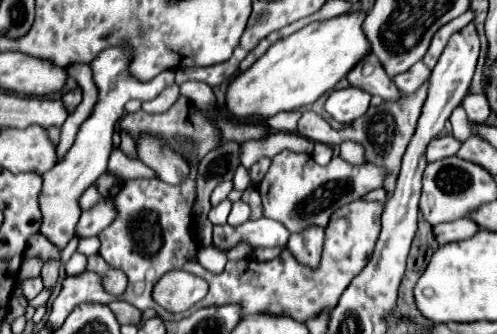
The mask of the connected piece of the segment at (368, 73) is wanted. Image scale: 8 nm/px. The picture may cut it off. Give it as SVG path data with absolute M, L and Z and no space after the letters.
M372 53L360 65L356 65L352 73L348 73L348 81L350 85L364 89L370 95L380 95L384 101L400 101L404 97L404 93L394 85Z

